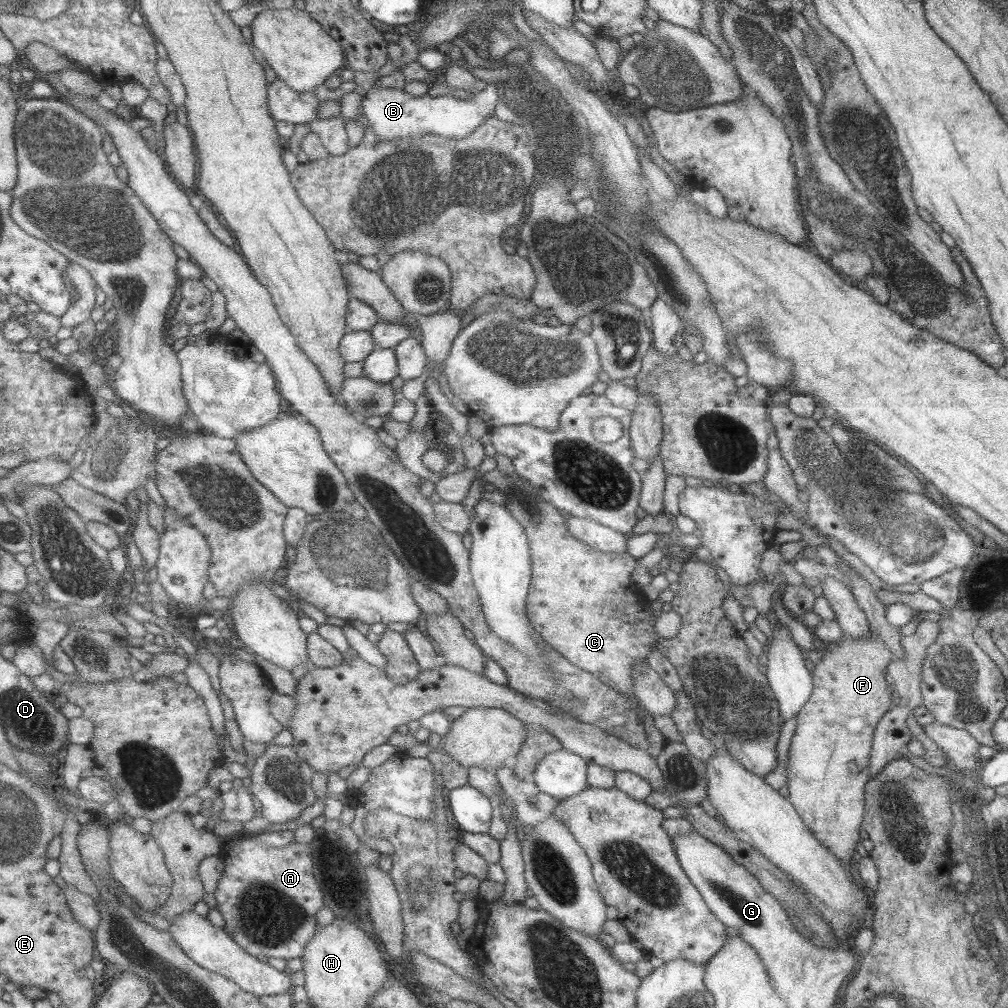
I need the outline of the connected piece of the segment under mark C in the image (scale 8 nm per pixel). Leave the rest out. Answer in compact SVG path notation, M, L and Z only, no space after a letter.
M493 469L485 473L485 480L496 487L495 493L501 492L506 497L506 506L516 516L517 521L525 527L528 540L532 548L532 570L533 570L533 581L532 590L529 594L528 599L528 615L529 619L533 623L534 629L538 631L541 636L543 634L543 640L547 640L548 644L551 644L555 650L559 650L561 654L568 658L571 663L575 663L581 670L588 671L591 675L595 675L596 678L600 679L600 682L605 683L607 686L615 688L620 691L621 694L625 694L627 698L636 698L633 694L633 668L638 663L646 662L647 654L649 650L658 646L660 639L657 633L654 631L654 622L656 620L655 615L651 613L651 608L648 600L642 596L642 592L639 587L636 587L631 580L631 572L633 572L633 566L636 562L629 554L612 554L604 553L599 550L594 550L591 546L586 546L583 542L580 542L574 535L569 531L567 514L565 514L559 507L556 507L551 502L545 501L545 497L535 490L535 485L531 485L531 481L525 477L514 475L507 475L501 472L501 470Z

